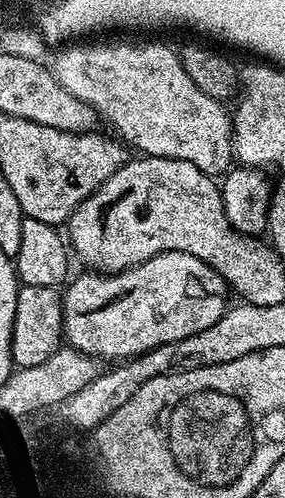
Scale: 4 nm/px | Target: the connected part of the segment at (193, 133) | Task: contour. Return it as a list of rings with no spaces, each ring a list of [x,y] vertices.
[[[115,39],[112,43],[87,42],[91,41],[75,41],[52,50],[55,52],[45,59],[46,66],[73,97],[85,101],[85,105],[95,110],[96,116],[107,118],[115,126],[114,134],[128,148],[136,147],[139,150],[136,152],[143,155],[189,161],[189,165],[197,165],[197,169],[212,177],[222,176],[232,166],[233,132],[228,108],[213,97],[205,97],[205,93],[193,85],[176,48],[163,43],[126,43],[123,39]]]

